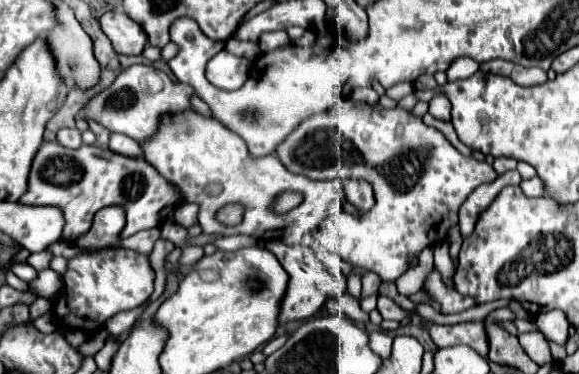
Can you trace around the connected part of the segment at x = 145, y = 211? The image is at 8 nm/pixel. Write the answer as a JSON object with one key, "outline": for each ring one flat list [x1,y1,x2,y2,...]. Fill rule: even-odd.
{"outline":[[45,142,31,166,29,190,19,202,31,206,57,206,65,216,63,240,73,242,89,232,95,212,105,206,123,206,127,212,125,238,159,226,159,212,179,200,179,192,147,160,111,152,101,146,67,150,57,142]]}

